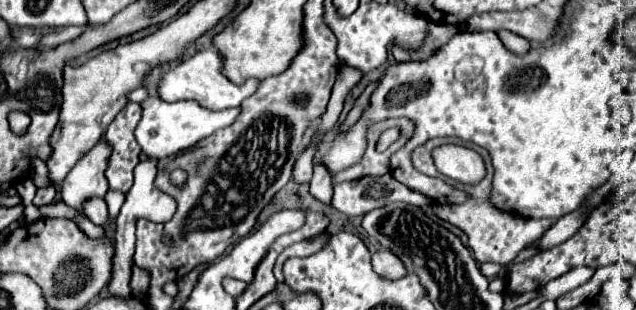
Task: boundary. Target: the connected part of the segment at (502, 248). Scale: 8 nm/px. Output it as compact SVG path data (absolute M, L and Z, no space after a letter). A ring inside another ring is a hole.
M433 138L433 140L427 140L425 144L421 144L419 148L413 150L413 164L417 170L421 170L423 174L429 174L429 176L437 176L441 180L445 180L447 184L455 186L455 188L461 188L465 190L467 194L471 194L471 200L467 200L467 204L461 205L443 205L434 202L433 212L441 218L441 220L447 220L451 222L453 226L461 228L467 238L469 238L469 248L473 250L473 258L477 262L499 262L503 266L511 264L511 260L529 244L529 242L535 242L537 238L541 236L551 227L552 222L547 218L521 218L521 216L515 216L511 212L503 212L503 210L497 210L493 204L489 204L489 190L491 190L491 178L493 178L493 166L491 166L491 158L489 158L489 152L477 144L465 144L463 140L459 138ZM441 144L459 144L459 146L467 146L475 152L481 154L483 162L485 162L485 168L487 168L487 174L481 182L477 184L463 184L463 182L457 182L457 180L451 180L447 176L443 176L441 172L437 172L433 160L431 160L431 150L435 146L441 146Z

